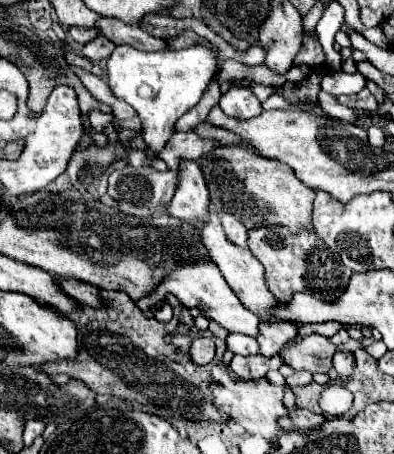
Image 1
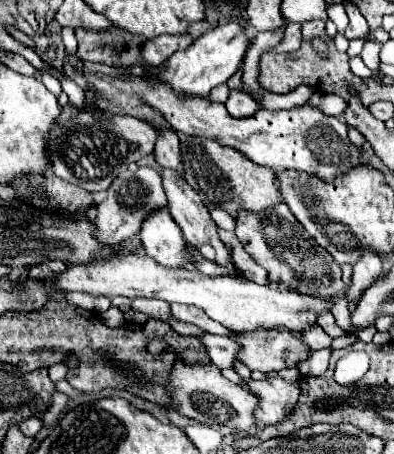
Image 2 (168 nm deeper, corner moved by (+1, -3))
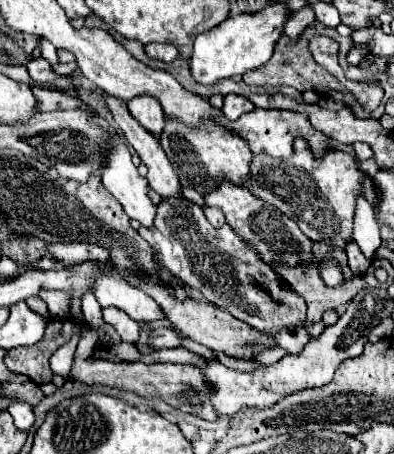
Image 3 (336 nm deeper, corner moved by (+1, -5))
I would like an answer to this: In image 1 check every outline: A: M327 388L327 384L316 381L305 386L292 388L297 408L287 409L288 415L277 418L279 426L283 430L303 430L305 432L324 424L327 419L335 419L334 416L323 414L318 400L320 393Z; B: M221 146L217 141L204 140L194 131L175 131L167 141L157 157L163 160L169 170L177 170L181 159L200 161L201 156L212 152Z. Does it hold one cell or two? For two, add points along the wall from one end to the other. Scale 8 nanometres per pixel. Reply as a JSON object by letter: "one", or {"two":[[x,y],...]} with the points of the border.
{"A":{"two":[[297,407],[301,406],[310,409],[326,419]]},"B":"one"}

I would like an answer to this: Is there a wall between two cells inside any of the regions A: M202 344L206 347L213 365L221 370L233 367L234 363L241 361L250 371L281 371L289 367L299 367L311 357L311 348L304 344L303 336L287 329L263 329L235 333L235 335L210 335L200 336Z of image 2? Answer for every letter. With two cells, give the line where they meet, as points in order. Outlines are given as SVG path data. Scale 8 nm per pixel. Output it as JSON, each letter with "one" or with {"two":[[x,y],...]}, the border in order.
{"A":{"two":[[233,335],[241,346],[236,355],[239,360]]}}

